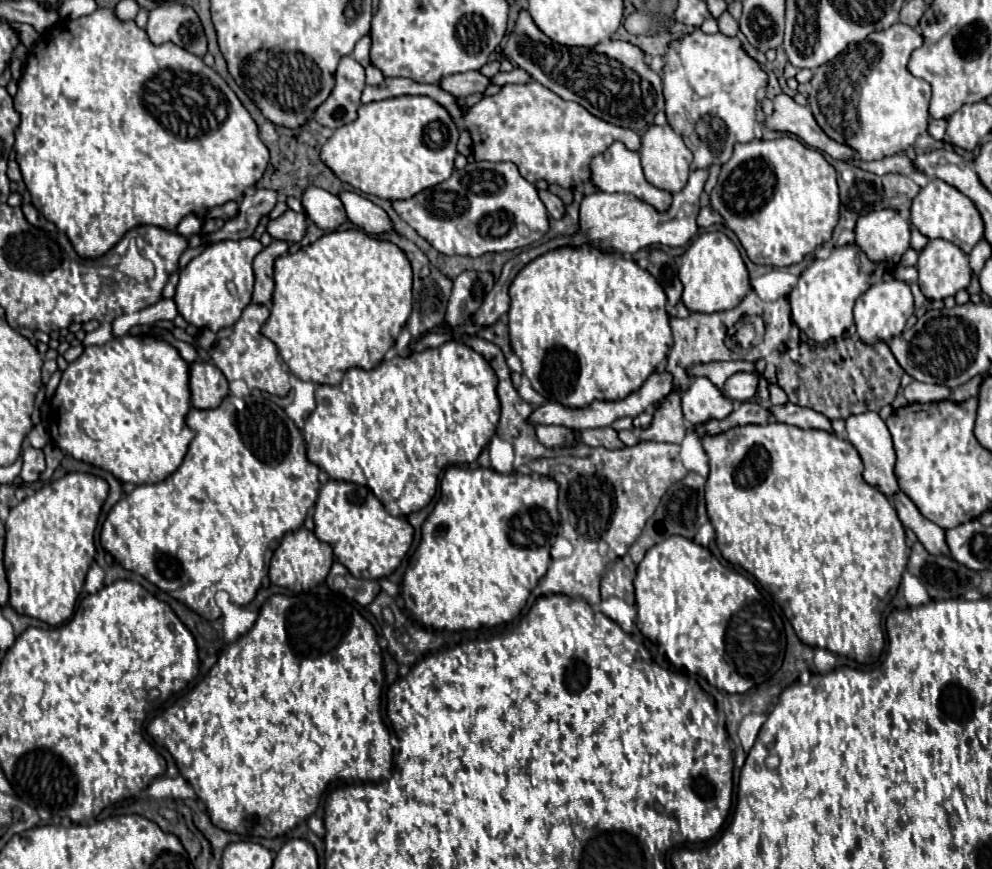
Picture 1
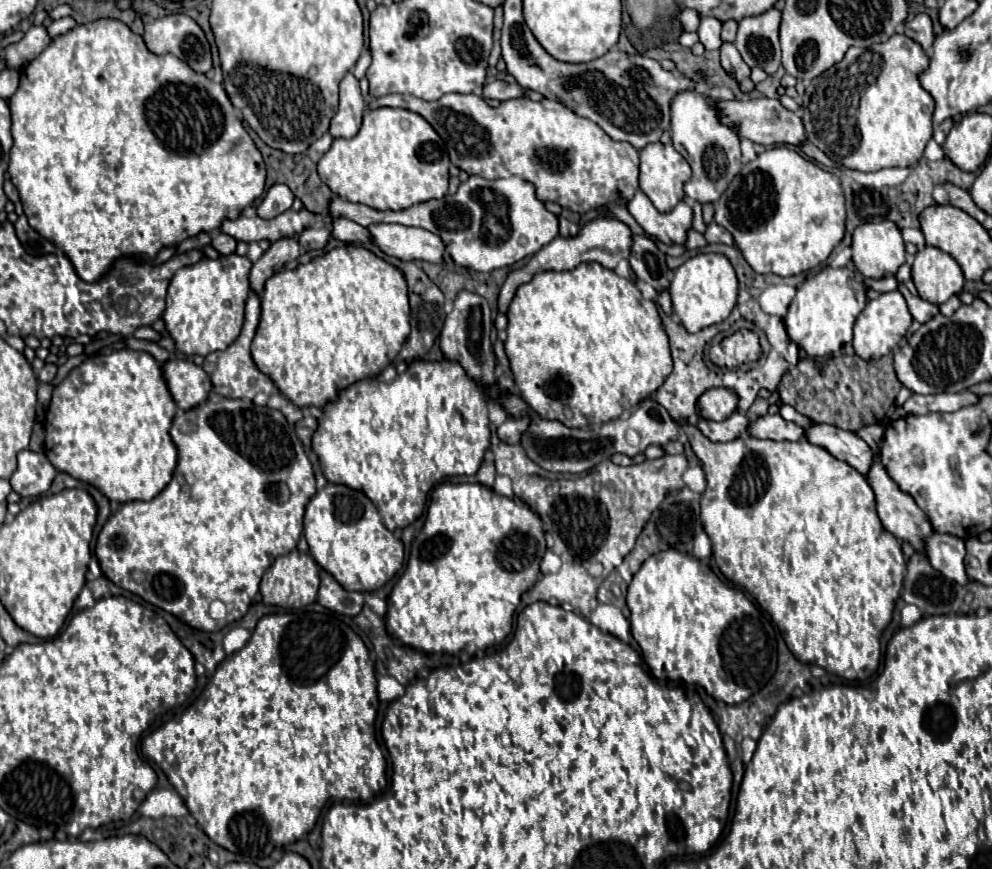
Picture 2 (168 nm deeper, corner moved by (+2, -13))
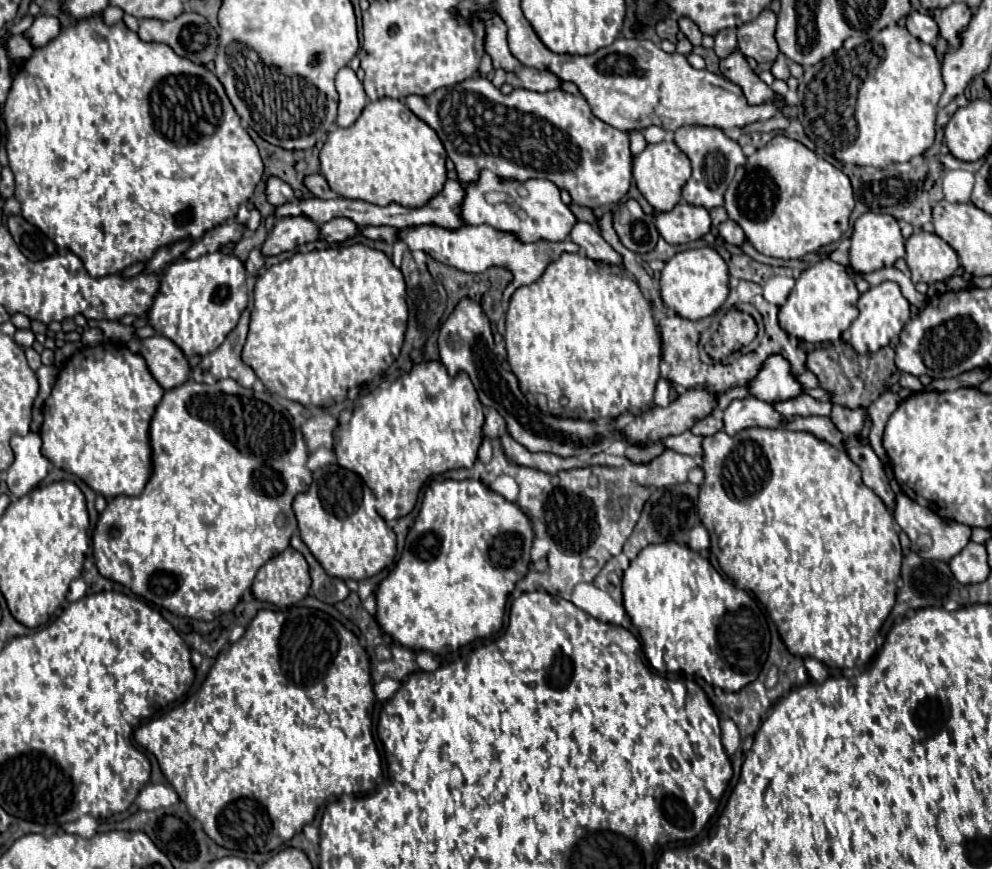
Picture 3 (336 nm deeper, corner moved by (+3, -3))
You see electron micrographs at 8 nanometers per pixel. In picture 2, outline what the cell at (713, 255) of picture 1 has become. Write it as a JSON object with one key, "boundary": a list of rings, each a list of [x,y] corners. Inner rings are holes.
{"boundary":[[[699,253],[675,269],[675,277],[669,287],[673,301],[673,313],[681,319],[683,327],[689,333],[697,333],[703,327],[717,325],[733,311],[737,303],[737,275],[729,259],[721,253]]]}

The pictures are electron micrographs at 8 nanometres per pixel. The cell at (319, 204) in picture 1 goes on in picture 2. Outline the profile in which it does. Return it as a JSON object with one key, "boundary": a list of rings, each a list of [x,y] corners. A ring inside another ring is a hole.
{"boundary":[[[333,217],[333,229],[331,229],[333,239],[345,241],[345,243],[367,243],[369,241],[369,231],[349,219],[343,217]]]}

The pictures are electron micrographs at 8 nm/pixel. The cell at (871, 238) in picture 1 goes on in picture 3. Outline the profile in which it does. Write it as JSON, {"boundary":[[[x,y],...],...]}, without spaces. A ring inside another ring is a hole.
{"boundary":[[[864,213],[856,219],[852,231],[852,247],[850,247],[850,265],[858,273],[872,273],[882,267],[892,267],[898,259],[904,257],[904,237],[900,233],[898,221],[890,215],[880,213]]]}

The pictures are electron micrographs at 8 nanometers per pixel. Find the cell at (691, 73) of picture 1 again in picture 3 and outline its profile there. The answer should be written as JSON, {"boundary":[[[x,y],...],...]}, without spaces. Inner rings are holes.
{"boundary":[[[680,127],[674,133],[674,143],[678,145],[678,149],[682,149],[682,153],[686,153],[692,163],[692,177],[682,191],[684,201],[694,207],[706,209],[724,205],[724,193],[734,179],[736,169],[746,163],[742,147],[734,139],[726,137],[718,127]]]}

